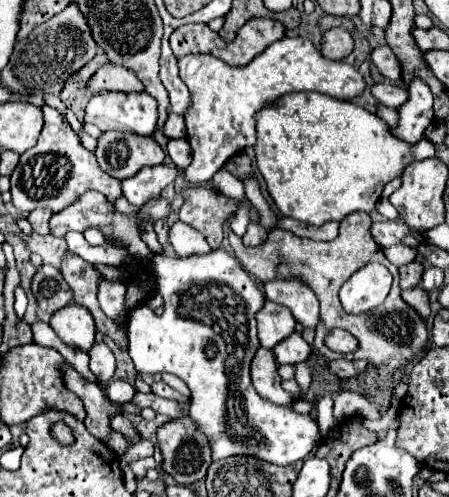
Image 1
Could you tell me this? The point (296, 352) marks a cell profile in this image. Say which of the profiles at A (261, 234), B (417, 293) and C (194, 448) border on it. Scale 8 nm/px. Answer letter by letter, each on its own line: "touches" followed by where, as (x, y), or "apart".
A: apart
B: apart
C: apart

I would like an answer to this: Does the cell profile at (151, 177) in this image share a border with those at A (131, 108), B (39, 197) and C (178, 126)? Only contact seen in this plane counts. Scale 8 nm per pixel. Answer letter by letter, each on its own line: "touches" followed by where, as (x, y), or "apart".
A: apart
B: touches (121, 187)
C: apart

